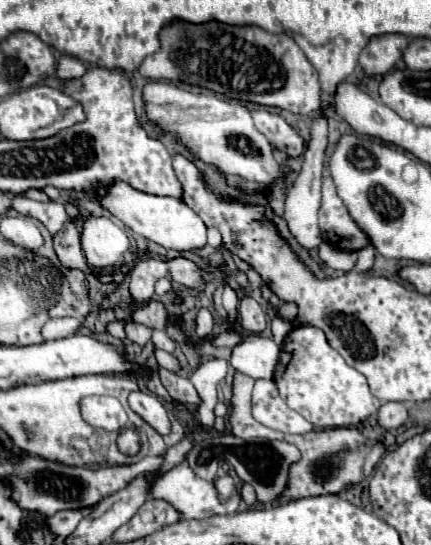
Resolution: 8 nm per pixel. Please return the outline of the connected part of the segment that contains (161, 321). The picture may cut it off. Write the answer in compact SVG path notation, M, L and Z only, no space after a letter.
M149 302L149 306L135 308L133 320L139 324L145 324L149 328L159 328L159 330L165 330L165 326L167 326L167 316L165 316L161 302Z

